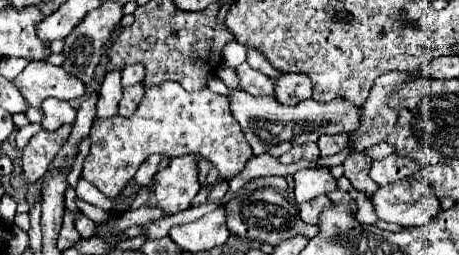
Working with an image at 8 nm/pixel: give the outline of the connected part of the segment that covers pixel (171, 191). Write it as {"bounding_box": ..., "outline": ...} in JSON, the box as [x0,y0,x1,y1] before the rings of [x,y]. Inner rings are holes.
{"bounding_box":[148,154,200,214],"outline":[[[184,154],[170,160],[166,170],[156,172],[150,190],[152,196],[148,204],[164,208],[168,214],[176,214],[180,210],[190,208],[192,198],[200,190],[200,182],[196,180],[200,154]]]}

